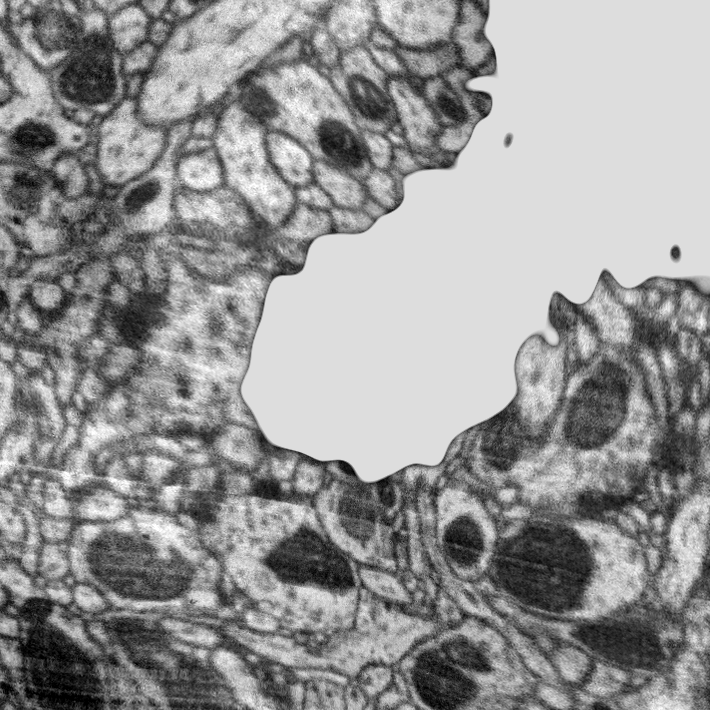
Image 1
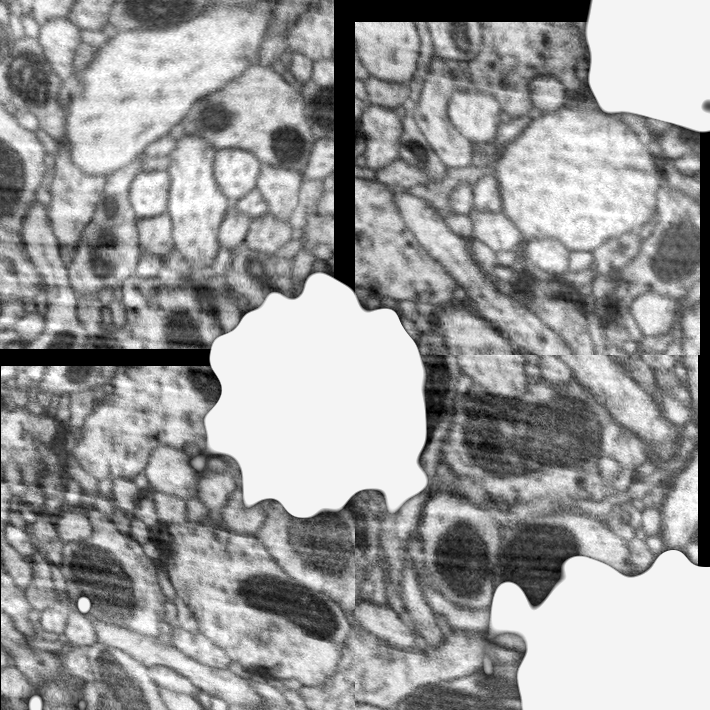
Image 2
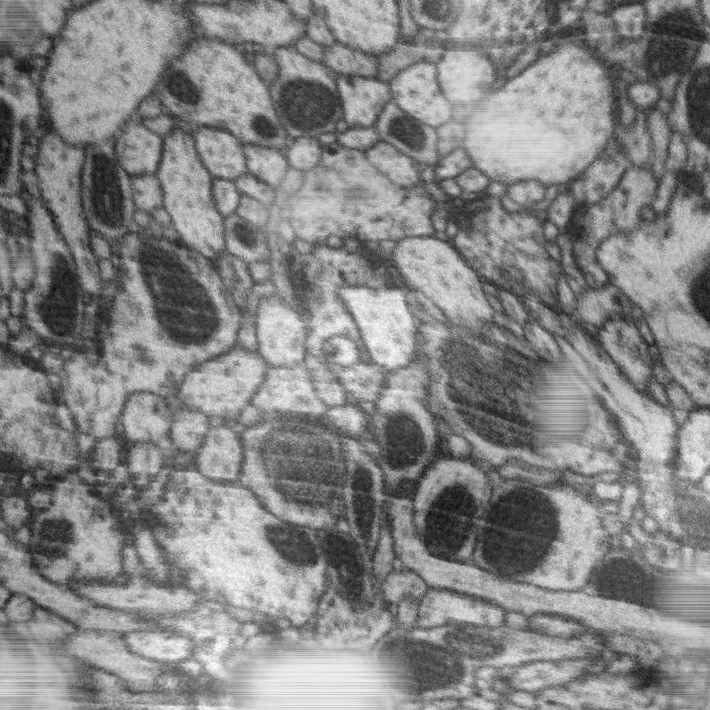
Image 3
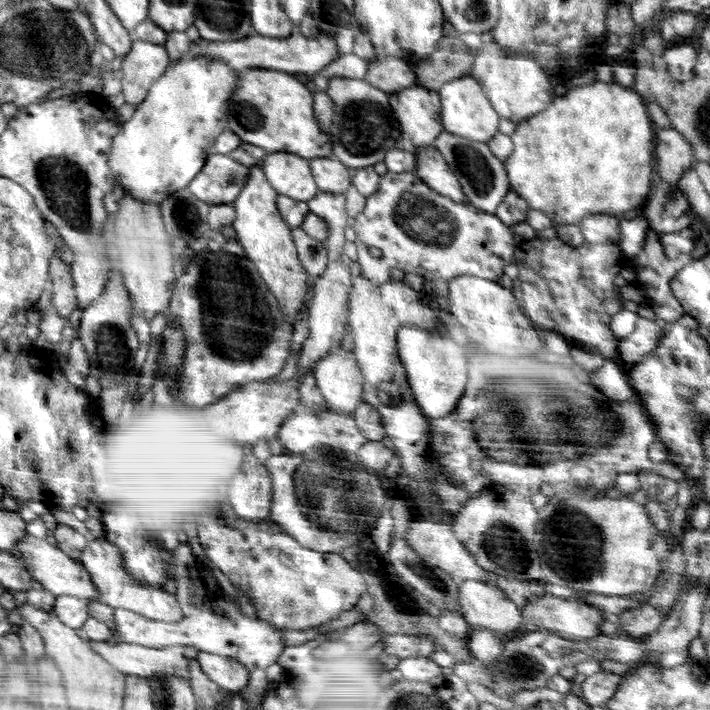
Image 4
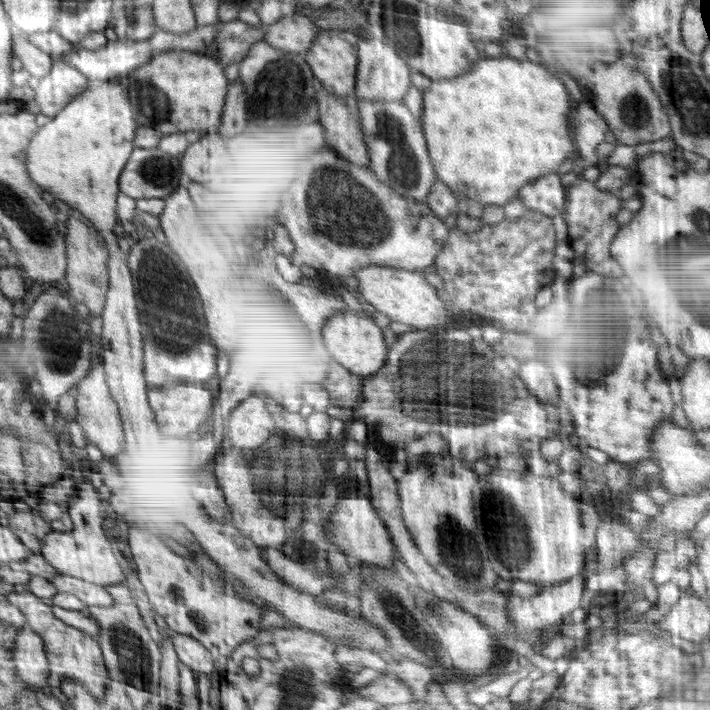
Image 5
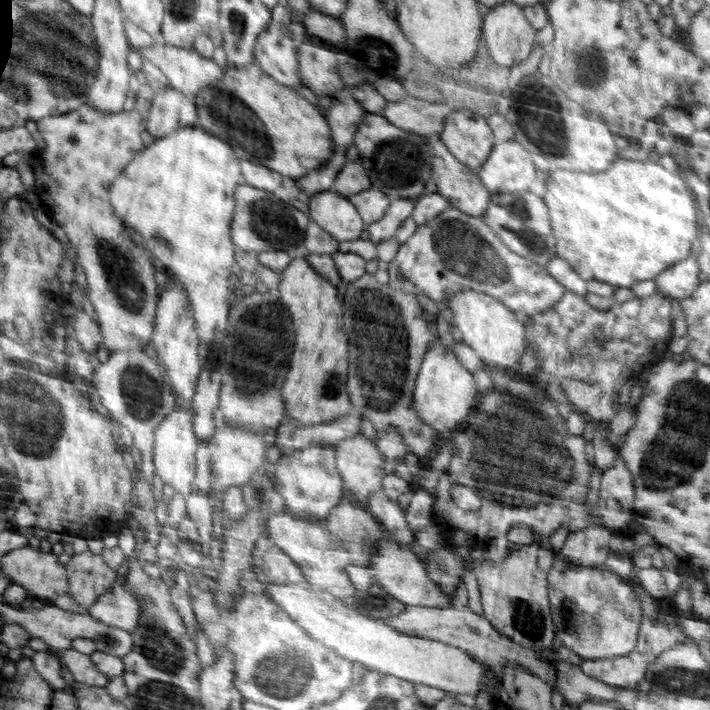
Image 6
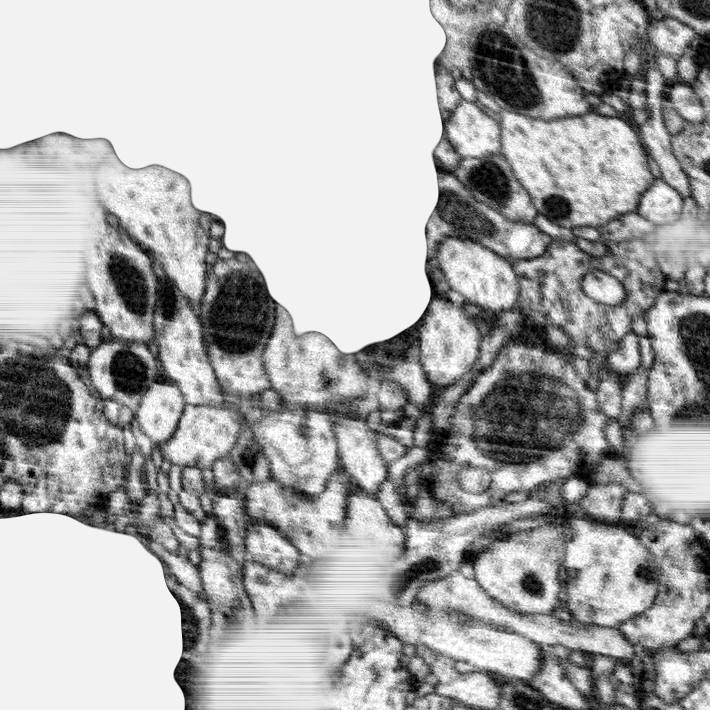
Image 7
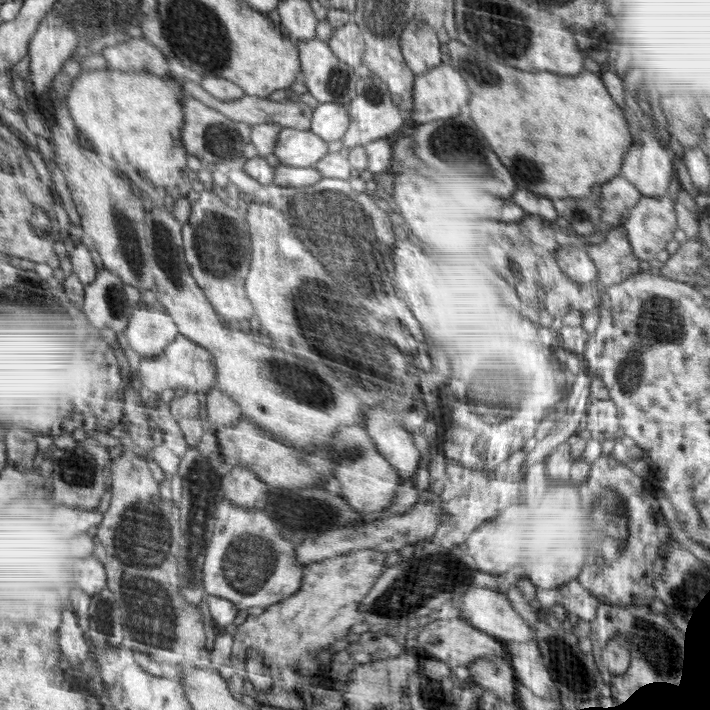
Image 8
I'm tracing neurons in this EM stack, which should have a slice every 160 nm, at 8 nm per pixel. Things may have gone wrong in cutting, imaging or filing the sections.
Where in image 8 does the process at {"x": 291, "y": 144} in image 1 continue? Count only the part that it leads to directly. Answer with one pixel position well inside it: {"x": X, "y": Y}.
{"x": 296, "y": 147}

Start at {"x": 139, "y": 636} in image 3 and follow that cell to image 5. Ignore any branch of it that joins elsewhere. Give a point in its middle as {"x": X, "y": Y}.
{"x": 190, "y": 652}

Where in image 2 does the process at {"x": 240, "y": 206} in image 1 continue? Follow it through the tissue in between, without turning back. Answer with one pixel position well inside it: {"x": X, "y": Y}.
{"x": 156, "y": 235}

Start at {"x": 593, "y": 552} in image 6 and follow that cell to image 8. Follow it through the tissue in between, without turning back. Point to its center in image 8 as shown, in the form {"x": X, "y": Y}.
{"x": 559, "y": 464}

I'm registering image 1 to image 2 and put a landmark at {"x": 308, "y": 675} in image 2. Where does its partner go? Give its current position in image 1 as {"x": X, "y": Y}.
{"x": 335, "y": 628}

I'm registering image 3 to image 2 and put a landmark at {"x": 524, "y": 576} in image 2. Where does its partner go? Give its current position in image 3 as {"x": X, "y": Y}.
{"x": 504, "y": 534}

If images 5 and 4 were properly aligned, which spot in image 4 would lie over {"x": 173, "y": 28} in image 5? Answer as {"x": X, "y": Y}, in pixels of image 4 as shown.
{"x": 259, "y": 39}

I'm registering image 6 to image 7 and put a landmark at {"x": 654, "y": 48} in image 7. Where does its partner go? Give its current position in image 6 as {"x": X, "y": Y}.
{"x": 692, "y": 91}

